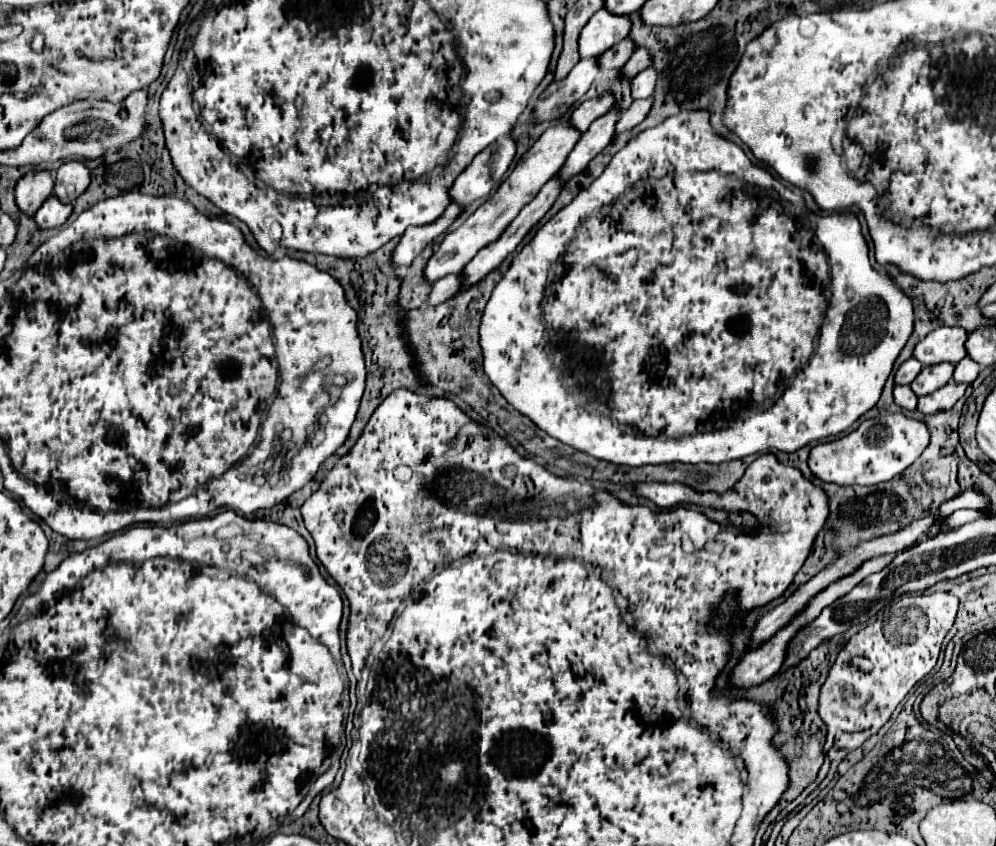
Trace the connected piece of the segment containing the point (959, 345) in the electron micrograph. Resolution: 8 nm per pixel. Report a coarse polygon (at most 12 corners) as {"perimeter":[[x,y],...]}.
{"perimeter":[[938,327],[914,357],[922,365],[958,363],[966,357],[968,331]]}

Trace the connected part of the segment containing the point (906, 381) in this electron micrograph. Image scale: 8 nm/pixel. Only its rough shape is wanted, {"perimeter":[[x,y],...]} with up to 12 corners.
{"perimeter":[[914,357],[896,373],[896,385],[910,385],[922,365]]}

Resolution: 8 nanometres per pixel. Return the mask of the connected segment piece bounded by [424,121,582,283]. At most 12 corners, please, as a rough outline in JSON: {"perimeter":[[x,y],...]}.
{"perimeter":[[558,123],[498,191],[448,233],[426,265],[428,283],[460,273],[496,241],[582,135]]}

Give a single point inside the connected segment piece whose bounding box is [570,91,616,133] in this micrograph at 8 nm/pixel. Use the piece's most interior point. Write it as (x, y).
(585, 113)

